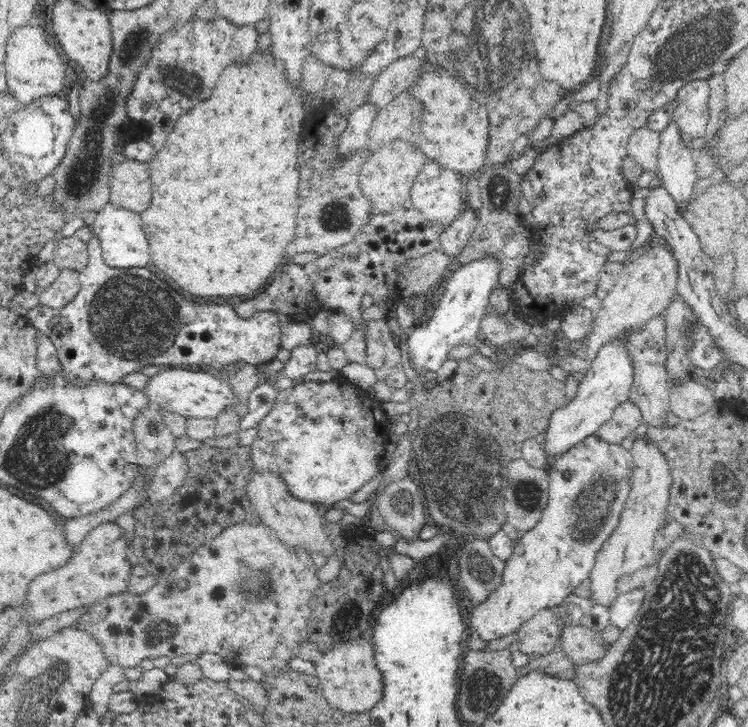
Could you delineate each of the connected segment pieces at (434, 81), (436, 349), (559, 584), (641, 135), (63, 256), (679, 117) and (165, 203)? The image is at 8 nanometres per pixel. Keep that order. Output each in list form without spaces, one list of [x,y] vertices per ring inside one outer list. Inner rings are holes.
[[[425,62],[420,76],[408,88],[410,94],[422,102],[424,118],[422,128],[440,128],[428,130],[424,134],[424,144],[420,144],[422,152],[442,164],[444,168],[456,170],[460,174],[478,174],[486,166],[486,148],[488,148],[488,112],[476,101],[476,97],[468,93],[466,84],[458,72],[449,72],[439,65]]]
[[[490,256],[460,265],[451,274],[441,302],[422,325],[405,336],[410,365],[416,373],[436,373],[449,358],[448,353],[454,346],[468,344],[481,351],[488,349],[485,339],[481,336],[480,320],[488,307],[490,292],[496,284],[499,284],[498,261]]]
[[[592,435],[568,452],[550,460],[547,466],[549,502],[545,518],[514,543],[513,553],[505,561],[500,586],[493,590],[483,603],[475,604],[471,620],[467,624],[469,630],[476,631],[486,644],[490,643],[492,640],[509,635],[524,620],[532,618],[538,610],[556,608],[574,588],[586,583],[594,566],[596,552],[610,538],[620,522],[621,511],[624,510],[630,494],[632,461],[631,451],[621,445],[601,442]]]
[[[642,128],[630,135],[627,142],[628,157],[642,169],[656,172],[659,158],[659,132]]]
[[[75,235],[59,239],[53,253],[53,263],[60,270],[68,268],[81,271],[89,259],[87,244]]]
[[[708,79],[690,80],[680,87],[678,106],[671,112],[678,128],[693,138],[700,138],[706,132],[708,122]]]
[[[270,48],[265,54],[255,52],[250,58],[250,64],[246,66],[228,66],[224,74],[218,78],[218,86],[214,88],[212,96],[200,102],[190,109],[184,116],[180,116],[174,126],[174,132],[168,136],[166,146],[163,146],[147,163],[148,171],[152,176],[152,204],[148,210],[142,212],[142,228],[150,244],[150,256],[156,270],[160,270],[160,276],[172,278],[173,285],[179,286],[184,292],[193,296],[222,296],[234,298],[234,296],[248,296],[268,285],[270,279],[278,270],[278,266],[287,260],[286,247],[295,237],[295,226],[298,208],[298,172],[296,172],[296,160],[298,160],[298,140],[301,138],[301,130],[305,122],[303,109],[304,97],[300,99],[300,93],[294,90],[294,85],[286,81],[286,73],[282,69],[282,63],[276,61],[270,53]]]

